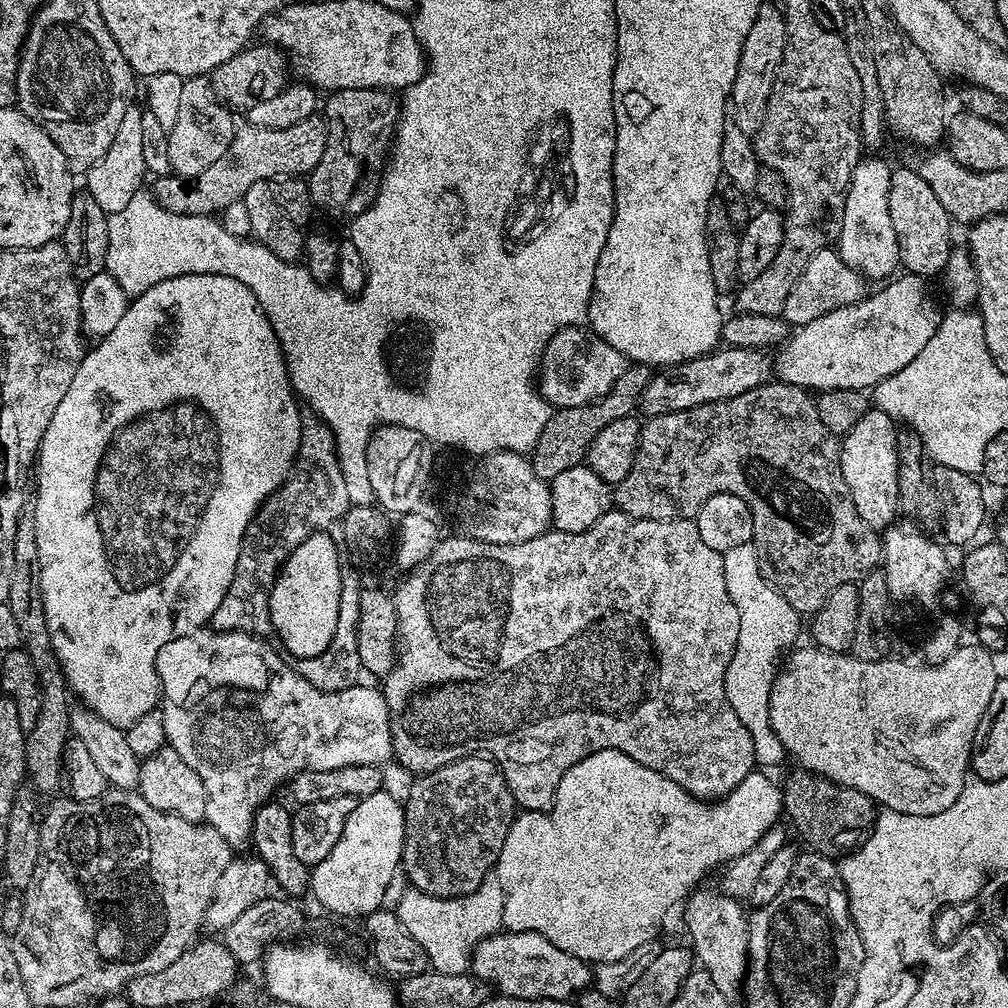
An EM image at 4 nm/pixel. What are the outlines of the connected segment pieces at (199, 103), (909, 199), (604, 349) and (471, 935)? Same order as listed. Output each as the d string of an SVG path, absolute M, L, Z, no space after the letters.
M208 76L187 77L182 86L182 103L178 109L178 118L174 122L174 126L167 129L171 171L175 175L189 177L202 174L202 170L206 170L206 166L214 166L214 162L218 162L218 158L222 158L222 154L226 154L226 150L236 133L238 124L232 119L234 119L233 113L216 97L212 89L212 81Z
M893 167L890 178L890 222L894 226L894 238L898 238L898 254L903 271L913 276L939 277L954 247L954 221L915 167Z
M583 327L563 328L561 332L555 332L548 340L544 353L540 355L540 366L538 369L538 387L540 396L552 405L553 409L557 408L573 408L574 406L582 406L590 404L593 400L599 400L612 387L614 382L618 382L618 378L622 378L622 374L629 366L629 359L623 356L618 350L614 350L614 346L610 346L602 337L593 334L591 331L585 330Z
M489 876L471 894L453 897L427 896L416 889L407 889L407 893L395 905L394 911L399 921L402 922L404 932L414 938L425 954L428 956L429 965L435 972L442 974L460 974L468 972L471 967L471 953L480 940L491 936L503 927L504 919L502 910L505 898L502 894L501 884L494 876Z

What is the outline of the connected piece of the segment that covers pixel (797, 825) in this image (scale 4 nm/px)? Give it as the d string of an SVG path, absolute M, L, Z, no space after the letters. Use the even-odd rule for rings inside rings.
M795 770L782 780L784 798L783 815L788 816L787 823L791 831L805 840L811 851L831 856L843 857L860 847L868 839L878 815L877 805L866 794L853 788L836 784L803 770ZM796 831L796 832L795 832Z

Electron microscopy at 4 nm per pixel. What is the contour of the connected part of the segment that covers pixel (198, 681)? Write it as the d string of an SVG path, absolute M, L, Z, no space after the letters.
M205 626L162 644L156 655L156 673L160 679L158 711L167 747L173 748L178 758L202 780L206 798L204 820L226 838L233 850L240 850L251 841L257 812L275 797L272 795L276 788L283 784L285 787L291 777L300 772L346 766L384 766L394 756L392 713L379 687L357 686L341 692L325 692L299 676L268 642L248 632L217 632Z

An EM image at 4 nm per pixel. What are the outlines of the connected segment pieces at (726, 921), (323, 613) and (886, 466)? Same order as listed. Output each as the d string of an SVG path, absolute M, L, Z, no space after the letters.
M701 887L689 895L684 908L690 947L699 967L710 974L714 986L726 997L741 991L748 975L748 916L744 904L719 890Z
M324 530L314 532L306 538L306 542L302 542L302 546L298 546L298 550L291 552L288 559L284 561L280 573L277 574L270 593L272 632L284 643L283 651L292 658L323 656L326 646L330 646L336 633L338 618L342 611L340 591L344 588L344 580L340 577L341 549L338 544L336 549L335 542L328 535L329 533Z
M872 406L840 440L842 478L846 478L846 486L850 486L854 506L864 523L877 530L888 528L897 519L895 516L898 516L900 500L897 433L897 421L891 420L882 409Z

